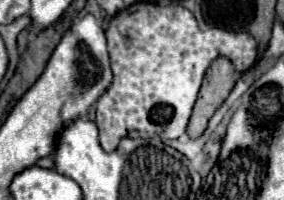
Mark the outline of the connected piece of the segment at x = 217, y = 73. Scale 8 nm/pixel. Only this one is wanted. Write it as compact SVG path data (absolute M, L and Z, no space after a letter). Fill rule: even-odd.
M218 57L210 65L210 69L206 73L206 79L202 83L202 89L200 89L198 101L194 105L190 123L188 123L188 135L192 139L198 139L206 131L206 125L208 125L210 117L226 101L226 97L230 95L232 87L238 81L238 77L240 75L236 73L234 65L224 57Z

